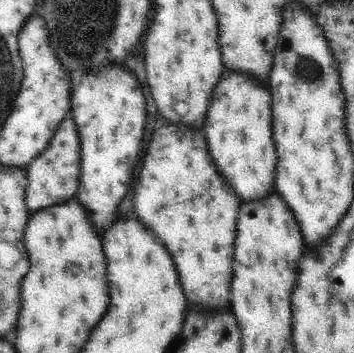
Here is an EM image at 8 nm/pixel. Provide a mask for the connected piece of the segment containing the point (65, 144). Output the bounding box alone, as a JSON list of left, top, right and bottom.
[25,115,81,212]

